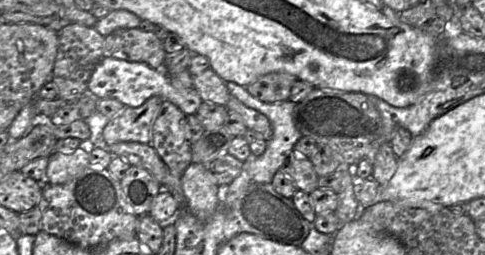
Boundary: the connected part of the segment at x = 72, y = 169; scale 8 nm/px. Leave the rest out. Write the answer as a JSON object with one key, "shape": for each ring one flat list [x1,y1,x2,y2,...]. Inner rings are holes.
{"shape":[[80,147,71,153,54,151,49,156,45,183,63,184,89,166,89,153]]}

